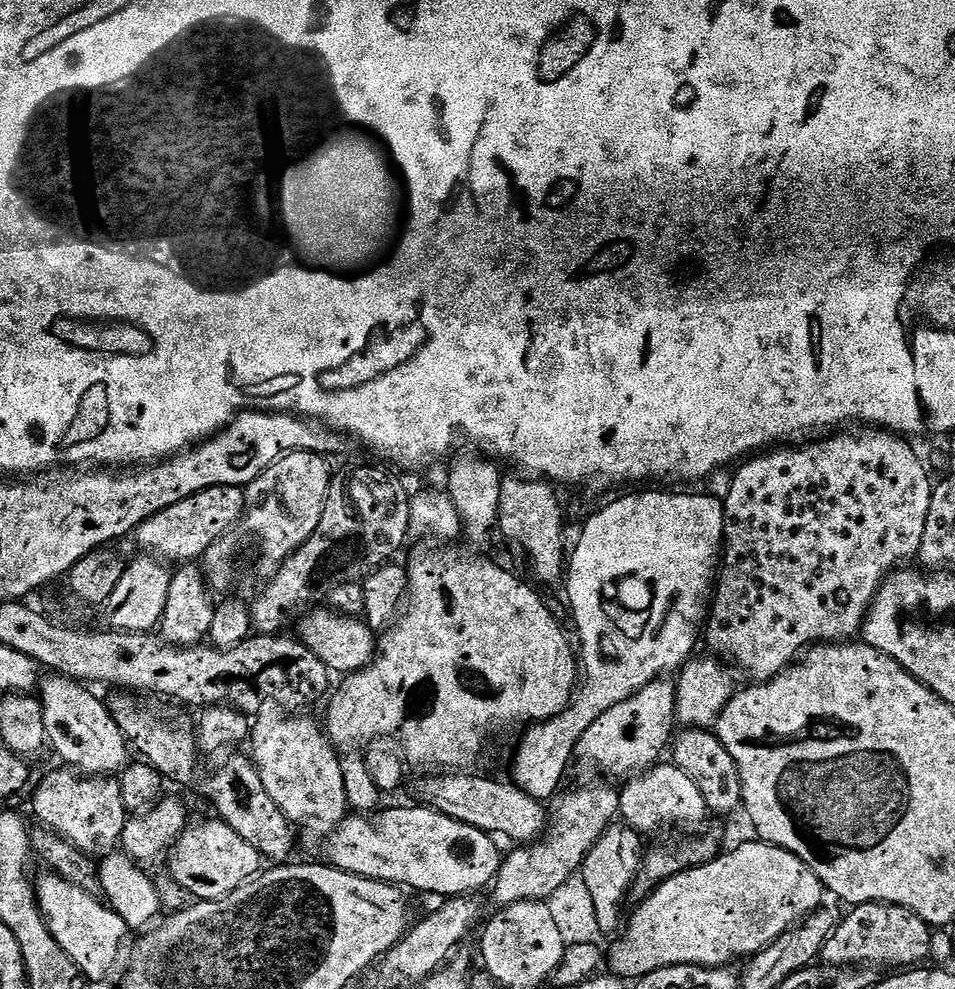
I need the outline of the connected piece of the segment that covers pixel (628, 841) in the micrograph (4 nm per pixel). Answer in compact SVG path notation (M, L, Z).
M614 822L601 834L590 854L586 854L582 877L593 896L594 914L597 916L601 933L621 931L622 921L626 916L624 899L627 898L628 891L633 891L636 875L640 872L642 857L646 851L646 844L640 840L643 840L641 833L636 832L630 825Z

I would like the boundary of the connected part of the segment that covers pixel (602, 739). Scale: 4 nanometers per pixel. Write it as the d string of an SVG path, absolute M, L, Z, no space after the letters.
M668 678L651 680L624 700L603 709L593 720L596 721L580 733L575 755L608 776L628 778L639 774L653 767L663 757L660 756L663 752L665 755L673 739L672 727L678 724L675 683Z

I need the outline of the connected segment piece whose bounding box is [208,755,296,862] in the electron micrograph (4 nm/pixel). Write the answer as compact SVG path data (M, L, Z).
M247 755L230 757L225 762L224 768L218 769L209 778L208 800L220 811L217 812L219 819L224 820L250 846L254 846L254 850L258 850L265 861L284 862L291 857L288 855L296 848L296 836L292 833L294 825L291 820L286 818L286 814L282 814L282 810L278 810L274 798L270 798L270 794L266 794L266 786L262 786L262 778L258 774L256 765L252 763Z

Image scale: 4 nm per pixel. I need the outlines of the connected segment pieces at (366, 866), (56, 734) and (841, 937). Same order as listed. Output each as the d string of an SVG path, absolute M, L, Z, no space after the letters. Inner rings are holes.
M427 806L419 807L385 807L373 816L345 816L329 831L332 833L324 844L323 859L331 867L355 876L412 887L416 892L433 892L439 898L466 896L476 893L478 888L487 889L500 869L502 852L496 849L497 841L487 832L466 826L466 822L458 822Z
M61 674L48 675L39 685L38 699L44 707L44 735L50 748L68 763L65 765L69 769L85 776L108 778L119 773L129 763L130 744L109 705L107 708L81 681Z
M858 904L845 920L841 919L833 928L831 936L826 938L822 960L825 964L839 964L841 966L881 966L892 968L888 970L904 970L909 966L920 966L932 952L933 929L918 914L906 910L897 904Z

